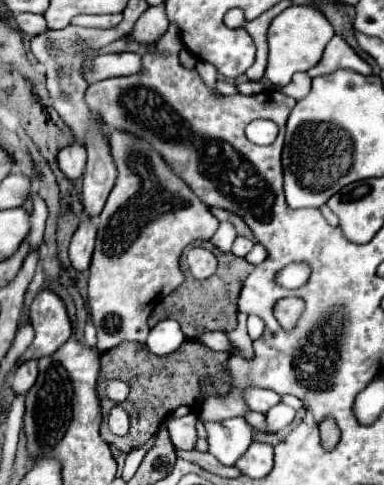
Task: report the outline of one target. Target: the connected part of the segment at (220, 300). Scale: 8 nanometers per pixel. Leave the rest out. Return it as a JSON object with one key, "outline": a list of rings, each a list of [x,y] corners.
{"outline":[[[193,241],[189,247],[207,247],[211,251],[215,251],[217,259],[219,259],[219,269],[215,271],[215,275],[211,275],[209,279],[197,281],[187,267],[183,265],[183,271],[187,273],[185,281],[181,287],[177,287],[173,293],[169,293],[151,313],[151,321],[161,321],[161,319],[177,319],[181,329],[185,331],[187,337],[193,337],[193,333],[197,331],[233,331],[237,327],[237,299],[239,299],[239,291],[243,287],[243,281],[247,279],[247,275],[255,269],[251,263],[247,263],[241,257],[235,257],[233,253],[223,253],[219,249],[213,247],[213,243],[205,243],[205,241]]]}

